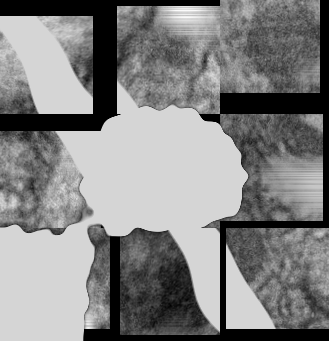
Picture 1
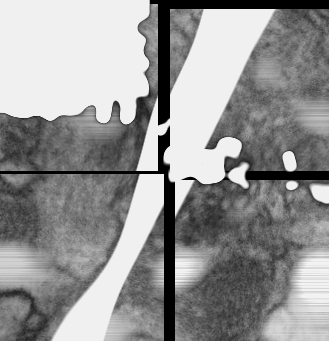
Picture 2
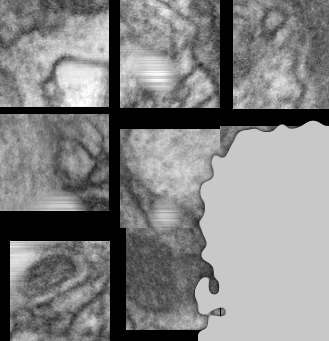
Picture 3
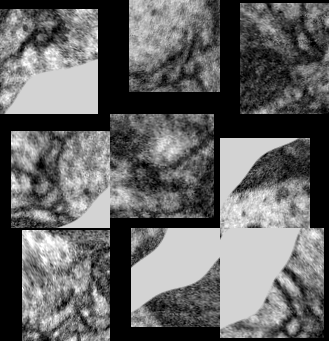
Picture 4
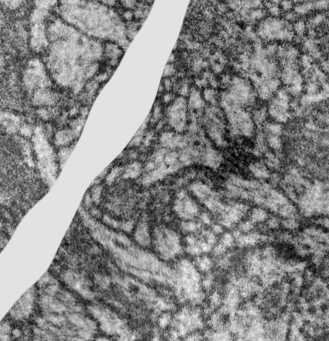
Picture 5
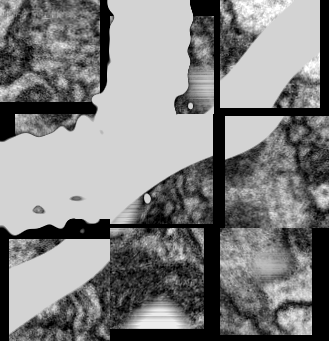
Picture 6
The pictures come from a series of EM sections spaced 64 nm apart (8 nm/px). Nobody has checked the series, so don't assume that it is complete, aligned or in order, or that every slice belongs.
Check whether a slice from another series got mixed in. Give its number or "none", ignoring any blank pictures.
5

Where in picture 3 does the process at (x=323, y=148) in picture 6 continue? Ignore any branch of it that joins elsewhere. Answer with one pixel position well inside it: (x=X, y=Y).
(x=89, y=136)

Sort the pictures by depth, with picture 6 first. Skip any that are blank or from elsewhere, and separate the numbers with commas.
6, 2, 3, 1, 4

